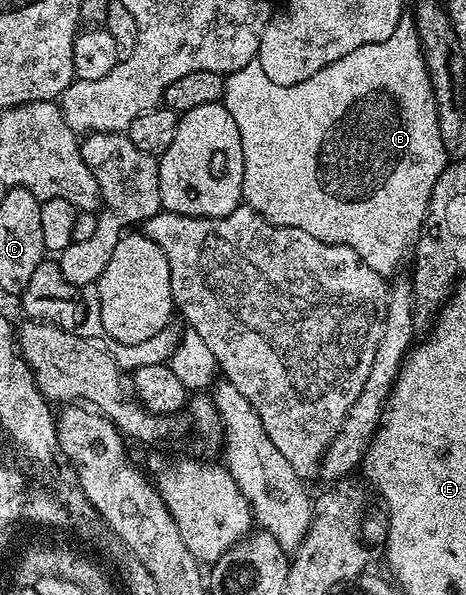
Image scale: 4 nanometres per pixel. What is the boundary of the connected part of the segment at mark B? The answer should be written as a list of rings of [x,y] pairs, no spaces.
[[[403,16],[402,22],[380,43],[368,43],[364,47],[356,47],[356,51],[348,51],[344,59],[336,59],[336,63],[328,63],[316,75],[307,81],[295,85],[272,83],[268,75],[264,75],[264,67],[260,67],[257,59],[250,61],[240,71],[226,77],[226,89],[222,93],[221,104],[226,106],[228,115],[236,119],[236,127],[240,131],[240,143],[244,147],[244,183],[242,184],[242,200],[260,215],[267,217],[273,225],[296,227],[300,231],[308,231],[308,235],[316,235],[329,245],[347,245],[372,267],[372,271],[389,275],[402,265],[402,260],[411,256],[414,242],[428,211],[428,203],[432,199],[432,189],[436,187],[436,179],[447,167],[448,154],[444,147],[444,139],[440,135],[440,119],[436,115],[436,95],[432,91],[432,83],[428,75],[428,67],[424,63],[422,44],[418,38],[418,28],[414,26],[413,16]]]

